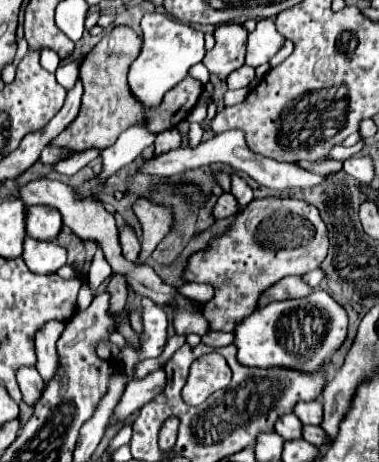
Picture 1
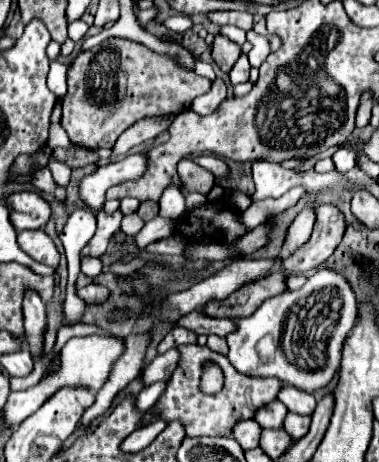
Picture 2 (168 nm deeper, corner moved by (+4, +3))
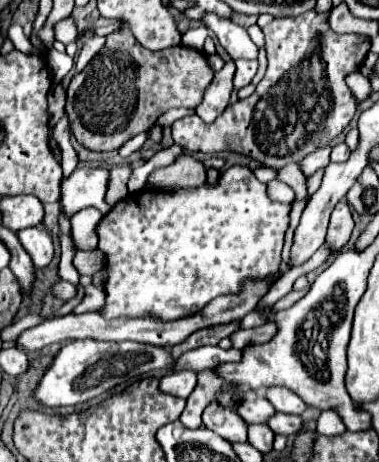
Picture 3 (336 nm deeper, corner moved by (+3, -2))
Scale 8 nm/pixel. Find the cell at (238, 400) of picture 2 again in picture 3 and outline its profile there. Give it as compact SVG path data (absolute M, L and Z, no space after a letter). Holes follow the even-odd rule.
M223 383L223 387L219 389L215 401L217 401L221 407L229 407L229 409L237 411L239 405L241 405L239 385L235 385L235 383Z

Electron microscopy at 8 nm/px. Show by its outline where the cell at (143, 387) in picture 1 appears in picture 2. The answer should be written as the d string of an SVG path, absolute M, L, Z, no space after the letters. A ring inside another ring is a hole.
M170 348L166 354L156 356L150 366L144 370L144 384L154 384L158 380L168 380L172 376L172 368L176 368L176 364L180 362L180 350L178 348Z

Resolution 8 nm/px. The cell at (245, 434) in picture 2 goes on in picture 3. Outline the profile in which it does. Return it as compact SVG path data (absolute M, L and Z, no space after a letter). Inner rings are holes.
M209 403L203 411L203 423L229 443L247 441L247 423L239 413L233 413L231 409L221 409L219 405Z

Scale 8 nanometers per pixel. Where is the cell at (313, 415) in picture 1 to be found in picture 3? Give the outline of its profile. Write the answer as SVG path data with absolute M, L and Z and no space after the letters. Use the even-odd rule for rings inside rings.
M269 387L267 395L265 395L273 407L281 413L291 413L291 415L301 415L307 405L303 403L301 397L297 397L293 391L289 391L287 387Z

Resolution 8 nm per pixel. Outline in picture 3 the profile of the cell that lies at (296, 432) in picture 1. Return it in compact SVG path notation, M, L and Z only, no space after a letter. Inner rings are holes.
M245 391L245 401L241 403L239 415L247 421L247 425L267 423L275 413L277 411L263 395L257 395L255 391Z

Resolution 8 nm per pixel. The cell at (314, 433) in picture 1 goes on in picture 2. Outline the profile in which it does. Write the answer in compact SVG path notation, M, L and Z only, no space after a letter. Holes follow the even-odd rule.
M288 412L288 416L284 418L284 430L294 438L300 440L310 428L310 416L300 416L300 414L292 414Z

